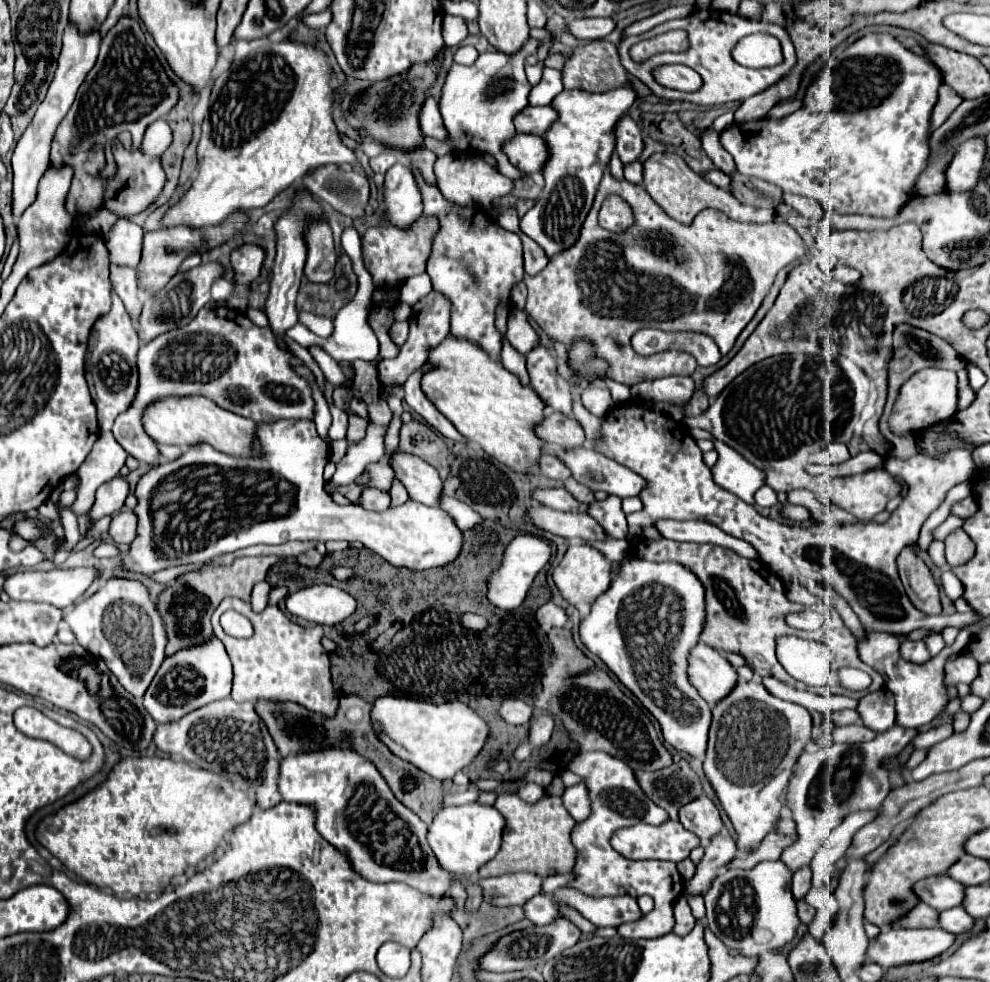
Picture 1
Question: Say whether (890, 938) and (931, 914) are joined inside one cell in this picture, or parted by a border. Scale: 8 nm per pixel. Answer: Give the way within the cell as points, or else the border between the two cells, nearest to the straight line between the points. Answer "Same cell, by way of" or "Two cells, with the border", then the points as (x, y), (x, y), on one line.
Two cells, with the border (892, 926), (902, 927), (905, 929), (933, 928), (937, 926)

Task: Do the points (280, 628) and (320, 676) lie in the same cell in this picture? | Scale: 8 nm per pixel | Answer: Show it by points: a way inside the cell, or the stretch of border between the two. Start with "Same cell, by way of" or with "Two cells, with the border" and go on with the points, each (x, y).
Same cell, by way of (278, 638), (312, 662)

